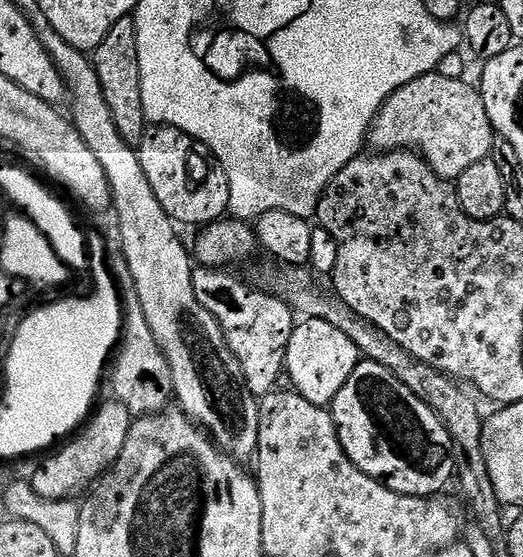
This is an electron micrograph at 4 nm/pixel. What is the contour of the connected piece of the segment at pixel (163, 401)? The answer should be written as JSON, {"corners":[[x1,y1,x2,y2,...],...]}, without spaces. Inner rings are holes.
{"corners":[[130,294,124,300,124,327,122,329,122,343,114,362,120,365,120,392,115,399,123,404,132,400,129,412,134,408,145,408,148,414,155,414,169,407,173,399,171,368,167,358,157,343,155,331,146,320,141,308,140,298]]}

